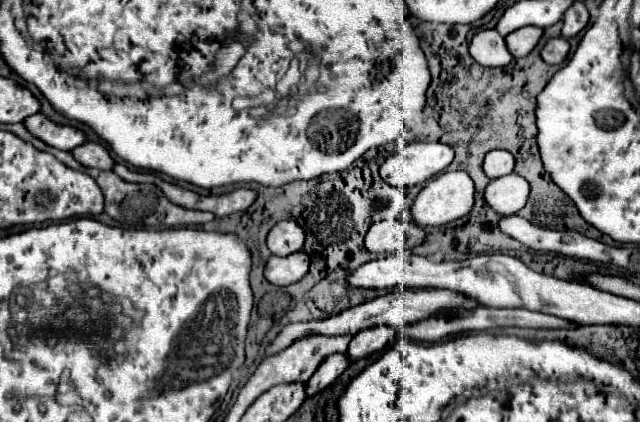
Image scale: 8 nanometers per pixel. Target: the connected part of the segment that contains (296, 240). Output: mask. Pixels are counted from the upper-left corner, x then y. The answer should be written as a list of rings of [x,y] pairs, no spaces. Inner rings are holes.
[[[293,220],[275,224],[267,234],[267,248],[275,256],[287,256],[299,252],[303,248],[303,242],[305,242],[305,234],[301,226]]]

